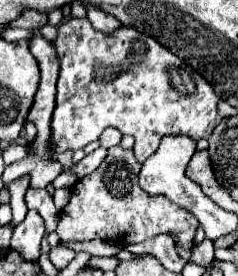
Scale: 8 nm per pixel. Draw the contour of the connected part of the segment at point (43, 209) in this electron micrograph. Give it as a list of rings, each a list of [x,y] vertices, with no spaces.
[[[27,189],[25,203],[29,209],[39,211],[39,215],[43,217],[43,221],[47,225],[47,231],[55,231],[55,227],[59,223],[59,211],[47,189]]]

